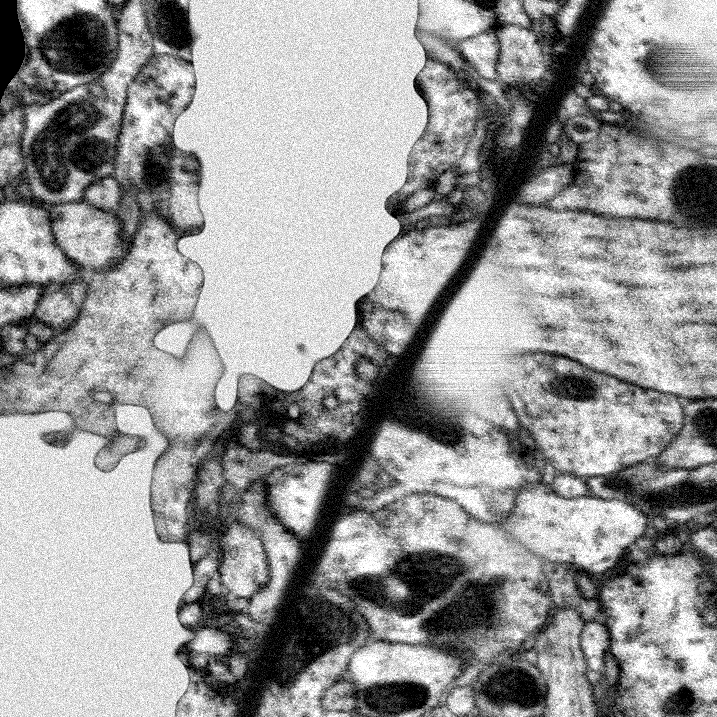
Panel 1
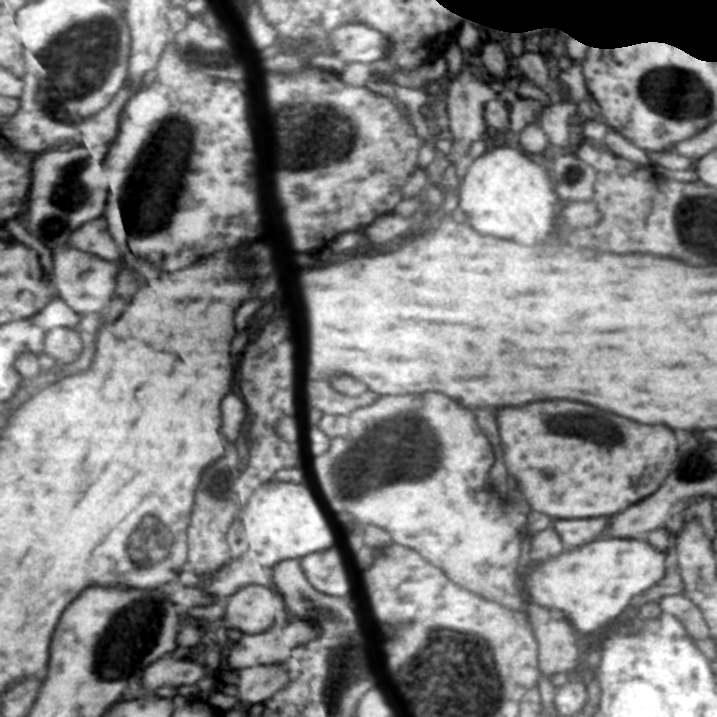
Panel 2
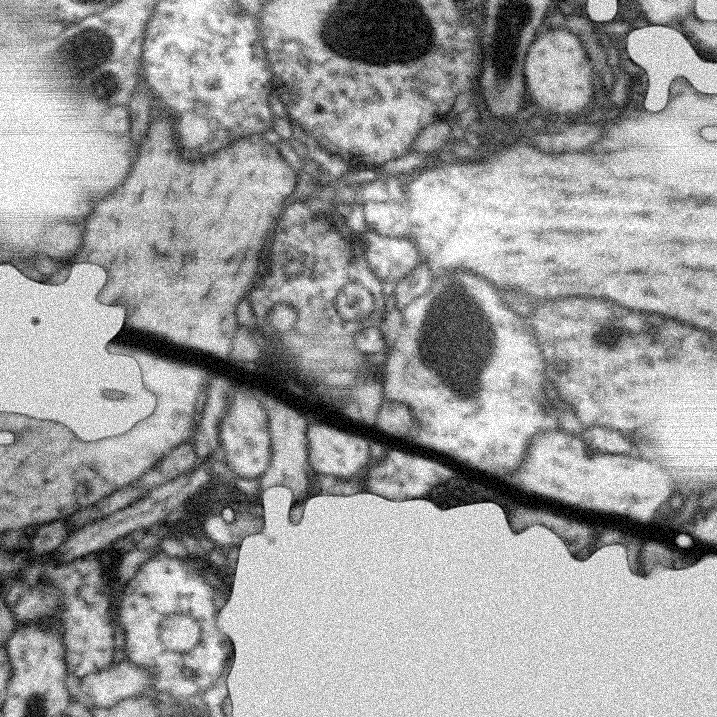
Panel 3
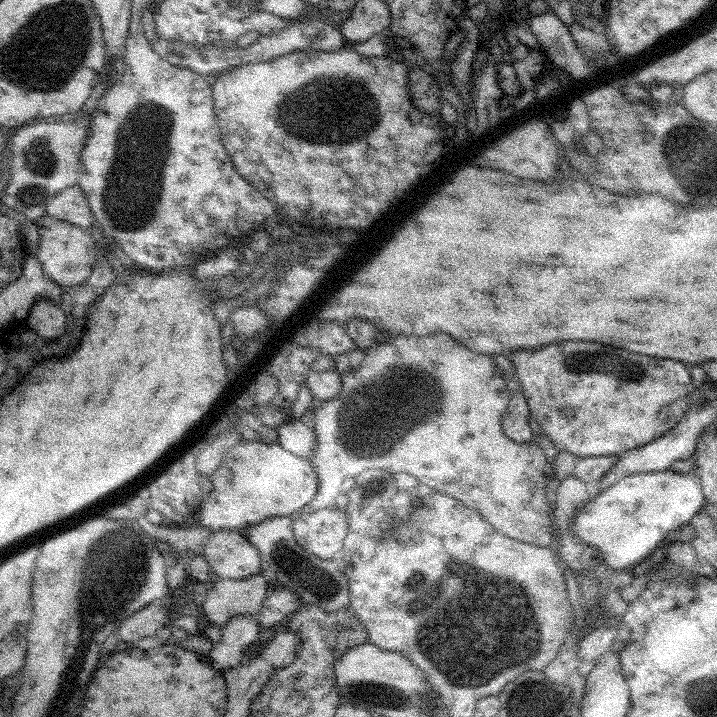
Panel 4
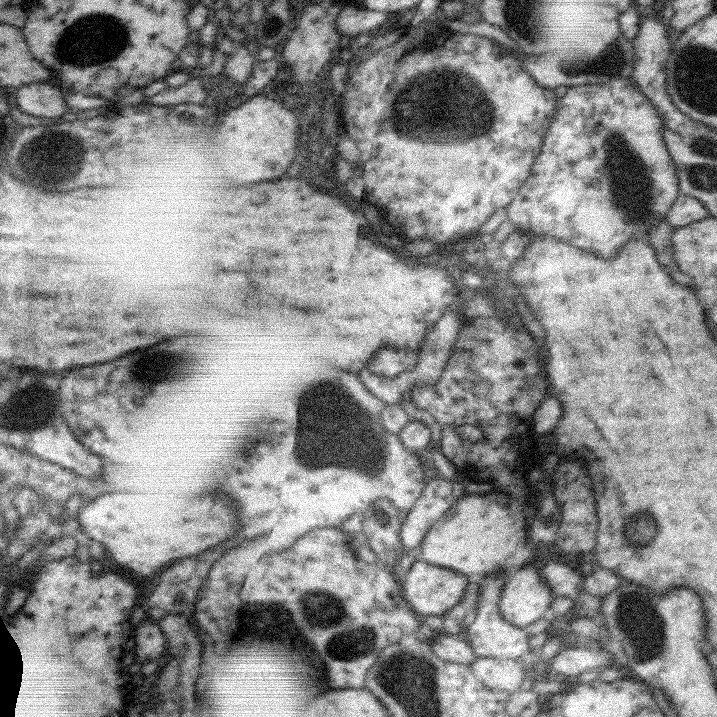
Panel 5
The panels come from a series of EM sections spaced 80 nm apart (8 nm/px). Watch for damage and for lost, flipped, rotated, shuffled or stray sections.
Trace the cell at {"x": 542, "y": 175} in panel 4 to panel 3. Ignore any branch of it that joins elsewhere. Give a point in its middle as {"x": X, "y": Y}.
{"x": 558, "y": 74}

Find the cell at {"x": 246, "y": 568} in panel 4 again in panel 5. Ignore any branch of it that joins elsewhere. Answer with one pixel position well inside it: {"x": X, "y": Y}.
{"x": 522, "y": 600}

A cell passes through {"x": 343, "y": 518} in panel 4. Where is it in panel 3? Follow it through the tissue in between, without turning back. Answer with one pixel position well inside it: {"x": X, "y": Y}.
{"x": 332, "y": 451}

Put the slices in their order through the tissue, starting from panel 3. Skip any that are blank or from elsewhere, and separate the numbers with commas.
3, 1, 5, 2, 4

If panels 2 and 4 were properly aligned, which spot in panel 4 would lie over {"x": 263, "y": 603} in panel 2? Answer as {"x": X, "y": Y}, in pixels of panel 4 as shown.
{"x": 236, "y": 545}

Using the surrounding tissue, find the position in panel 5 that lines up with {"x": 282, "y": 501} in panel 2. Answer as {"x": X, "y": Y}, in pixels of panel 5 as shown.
{"x": 486, "y": 516}

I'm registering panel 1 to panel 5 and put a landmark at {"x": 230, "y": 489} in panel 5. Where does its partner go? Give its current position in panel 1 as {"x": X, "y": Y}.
{"x": 531, "y": 492}

